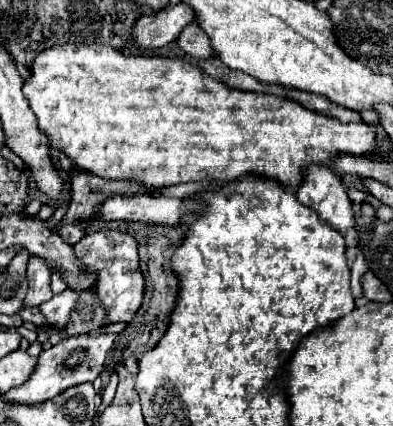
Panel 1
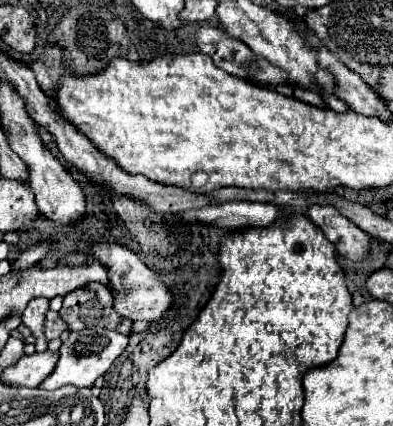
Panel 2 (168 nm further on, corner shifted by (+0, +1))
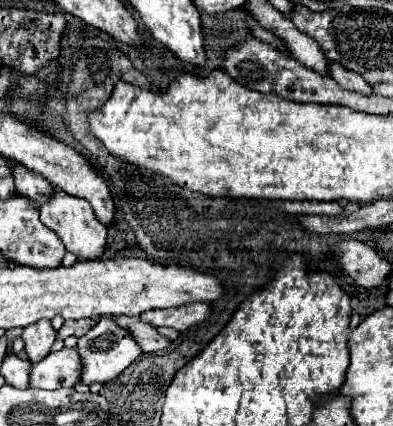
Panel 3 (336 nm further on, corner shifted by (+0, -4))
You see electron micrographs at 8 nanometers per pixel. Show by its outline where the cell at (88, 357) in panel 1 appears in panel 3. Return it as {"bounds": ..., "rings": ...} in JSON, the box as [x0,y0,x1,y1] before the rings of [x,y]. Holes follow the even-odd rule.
{"bounds":[77,316,141,384],"rings":[[[103,316],[93,330],[89,330],[83,338],[79,338],[77,348],[83,358],[83,376],[81,376],[83,384],[91,384],[91,382],[105,384],[115,380],[141,354],[141,348],[137,340],[131,336],[131,332],[127,332],[125,328],[119,328],[119,324],[111,316]]]}

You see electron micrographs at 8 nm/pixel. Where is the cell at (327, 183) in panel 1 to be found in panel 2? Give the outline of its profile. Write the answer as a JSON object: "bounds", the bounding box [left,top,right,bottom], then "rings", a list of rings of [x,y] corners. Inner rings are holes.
{"bounds":[307,205,369,261],"rings":[[[311,205],[307,209],[307,215],[327,235],[327,239],[335,243],[337,251],[343,257],[359,261],[367,255],[369,249],[367,233],[361,231],[351,219],[341,215],[335,205]]]}

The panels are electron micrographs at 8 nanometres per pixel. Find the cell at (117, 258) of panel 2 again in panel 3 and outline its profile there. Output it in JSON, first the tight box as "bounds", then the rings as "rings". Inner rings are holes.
{"bounds":[139,302,211,332],"rings":[[[195,302],[195,304],[185,304],[179,308],[165,308],[165,310],[149,310],[143,312],[139,318],[143,322],[149,322],[151,326],[169,326],[175,328],[179,332],[185,332],[201,322],[205,322],[211,316],[211,306],[203,304],[203,302]]]}

